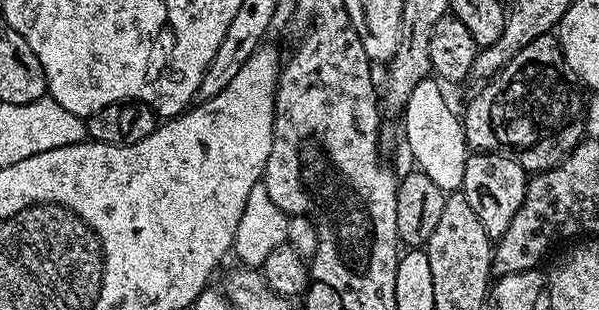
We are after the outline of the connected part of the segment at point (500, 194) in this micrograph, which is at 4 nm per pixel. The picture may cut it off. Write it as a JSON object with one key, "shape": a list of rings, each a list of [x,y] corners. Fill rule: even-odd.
{"shape":[[[472,153],[465,163],[465,179],[462,194],[466,197],[470,209],[474,209],[478,221],[482,221],[482,229],[488,238],[495,241],[510,229],[510,221],[514,221],[514,213],[522,205],[526,197],[526,189],[530,175],[510,157],[499,153]]]}

